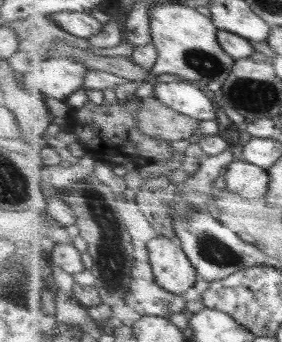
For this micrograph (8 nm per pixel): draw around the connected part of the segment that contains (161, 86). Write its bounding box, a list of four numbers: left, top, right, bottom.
[155,80,218,120]

